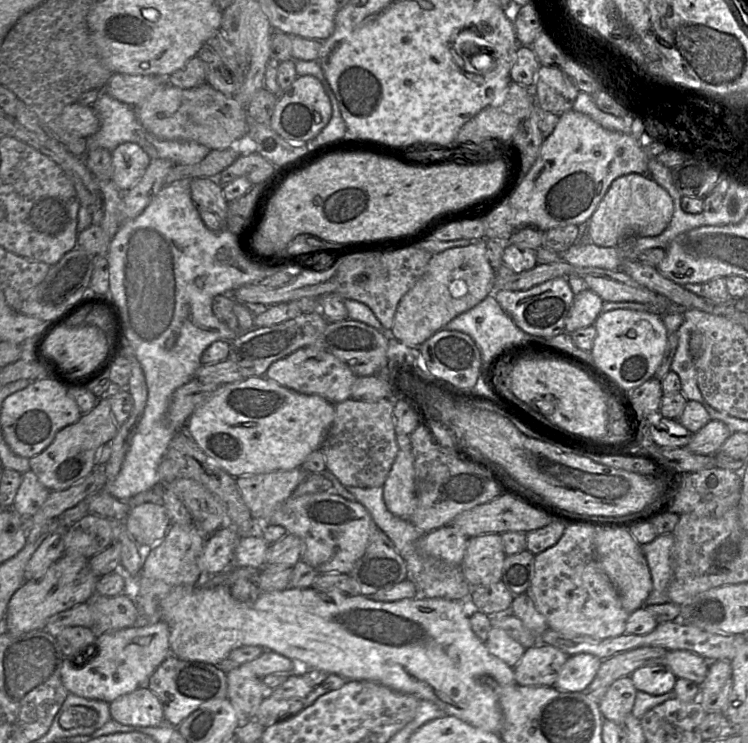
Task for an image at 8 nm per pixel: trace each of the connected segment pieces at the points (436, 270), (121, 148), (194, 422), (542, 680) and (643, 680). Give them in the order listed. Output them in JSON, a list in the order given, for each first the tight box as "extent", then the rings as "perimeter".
[{"extent":[389,239,495,347],"perimeter":[[[486,239],[433,254],[424,273],[400,300],[389,335],[409,347],[419,347],[452,319],[494,293],[495,269],[486,255]]]},{"extent":[111,142,151,192],"perimeter":[[[132,142],[120,144],[111,153],[112,182],[120,191],[126,192],[142,177],[151,158],[137,143]]]},{"extent":[186,377,335,478],"perimeter":[[[251,377],[242,381],[219,386],[218,390],[190,416],[186,424],[186,432],[191,436],[199,448],[215,463],[232,477],[239,478],[256,474],[270,473],[280,470],[291,470],[301,467],[310,453],[321,449],[328,431],[335,418],[335,405],[318,395],[305,395],[279,385],[266,377]]]},{"extent":[514,643,568,686],"perimeter":[[[537,643],[525,649],[514,667],[515,684],[521,686],[554,686],[568,656],[554,646]]]},{"extent":[630,665,677,696],"perimeter":[[[653,665],[635,670],[630,675],[635,688],[652,696],[660,696],[674,689],[677,677],[665,665]]]}]

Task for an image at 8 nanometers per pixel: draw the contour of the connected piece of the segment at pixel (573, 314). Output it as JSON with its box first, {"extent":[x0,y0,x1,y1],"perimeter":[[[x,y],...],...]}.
{"extent":[565,288,604,333],"perimeter":[[[586,288],[575,295],[565,318],[565,332],[572,333],[577,329],[594,325],[602,313],[604,301],[599,295]]]}

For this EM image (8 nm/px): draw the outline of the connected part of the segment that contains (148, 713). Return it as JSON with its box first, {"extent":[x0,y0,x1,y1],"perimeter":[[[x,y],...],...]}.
{"extent":[110,685,165,727],"perimeter":[[[147,685],[110,703],[111,718],[129,726],[156,727],[165,722],[163,706]]]}

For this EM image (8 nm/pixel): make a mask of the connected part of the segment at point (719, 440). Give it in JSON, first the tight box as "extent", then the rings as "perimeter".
{"extent":[686,420,731,455],"perimeter":[[[710,420],[693,434],[686,448],[695,454],[714,455],[731,434],[731,430],[724,422]]]}

